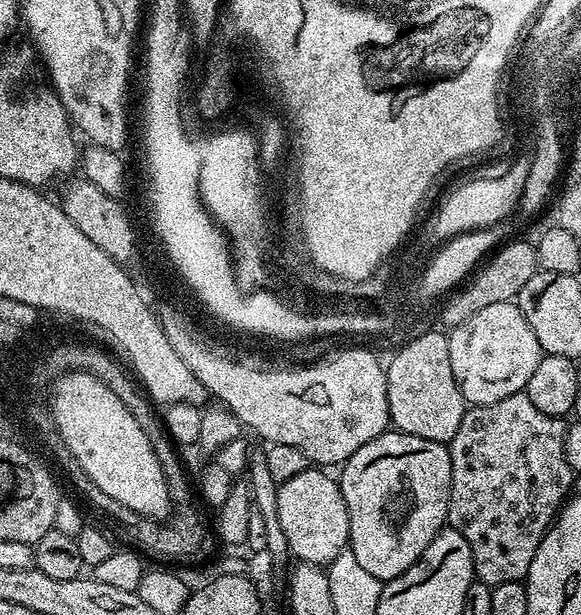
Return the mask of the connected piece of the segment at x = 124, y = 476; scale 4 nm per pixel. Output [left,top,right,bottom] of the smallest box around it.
[50,370,172,518]

